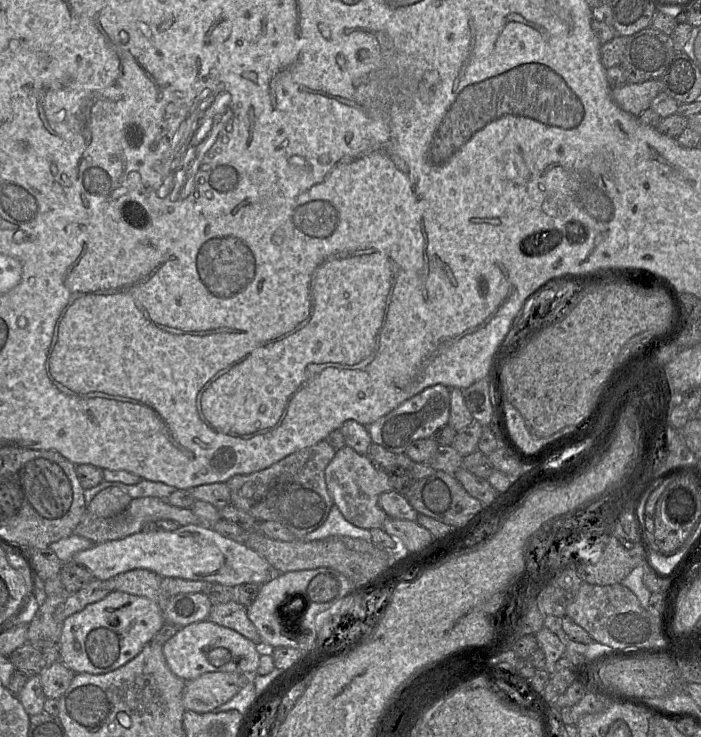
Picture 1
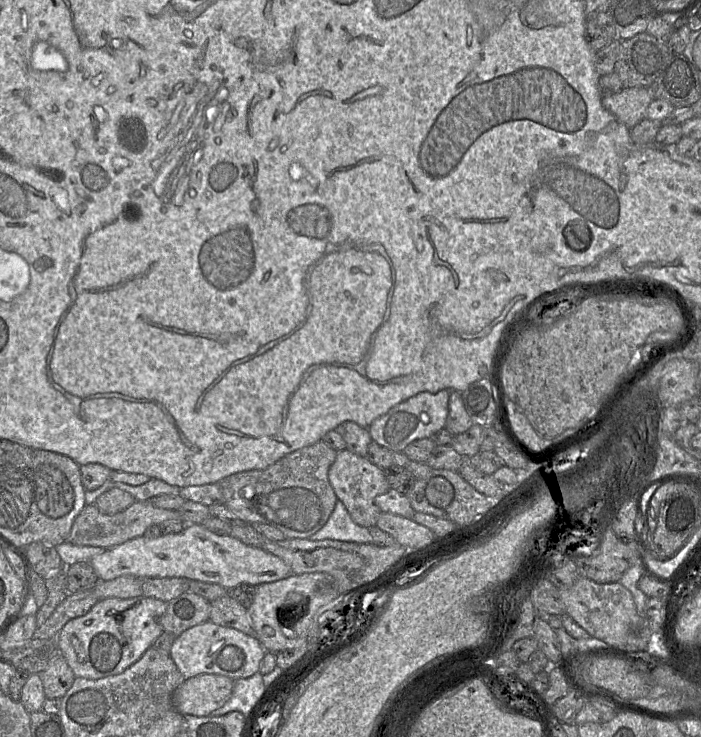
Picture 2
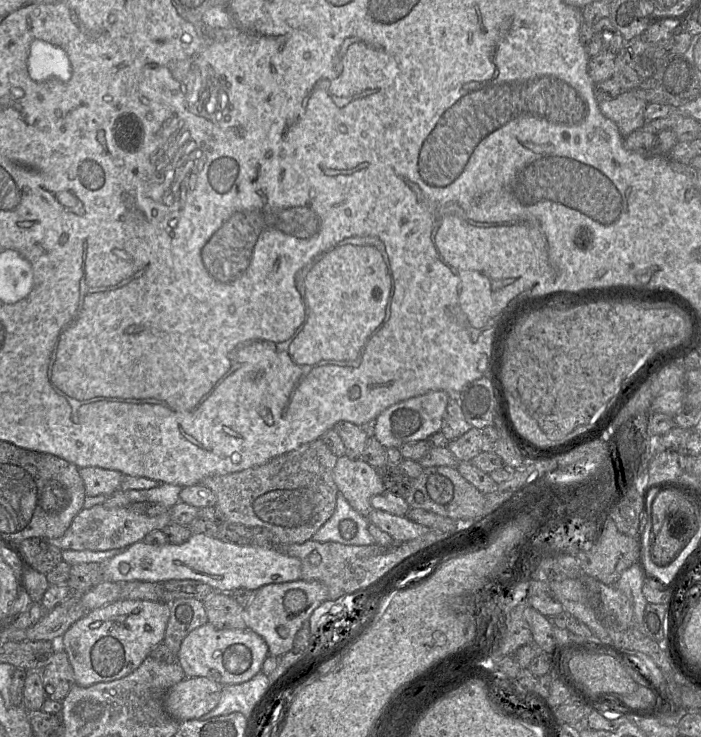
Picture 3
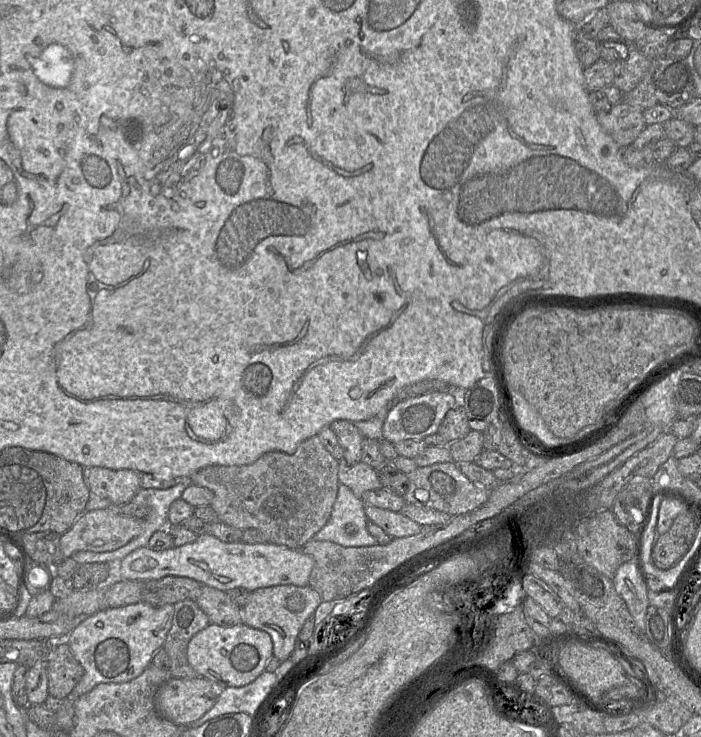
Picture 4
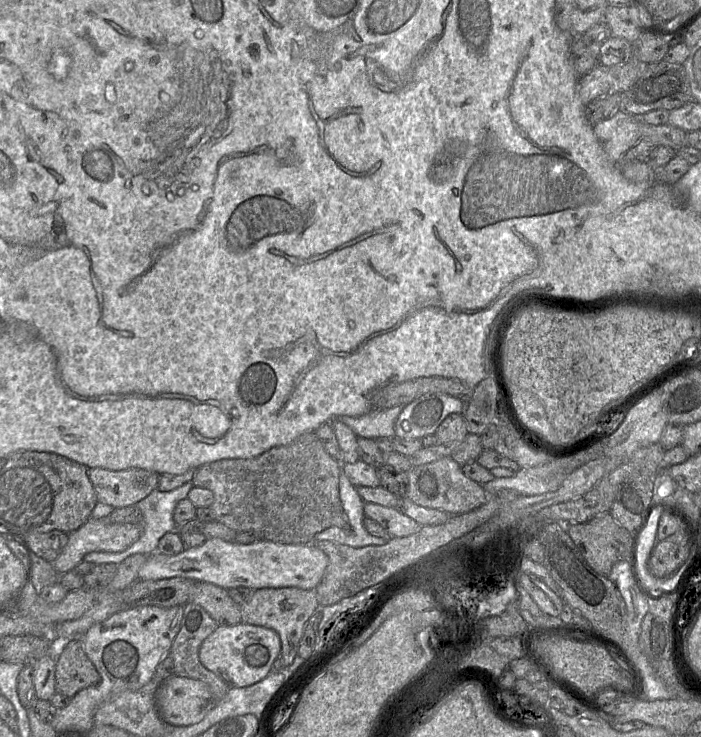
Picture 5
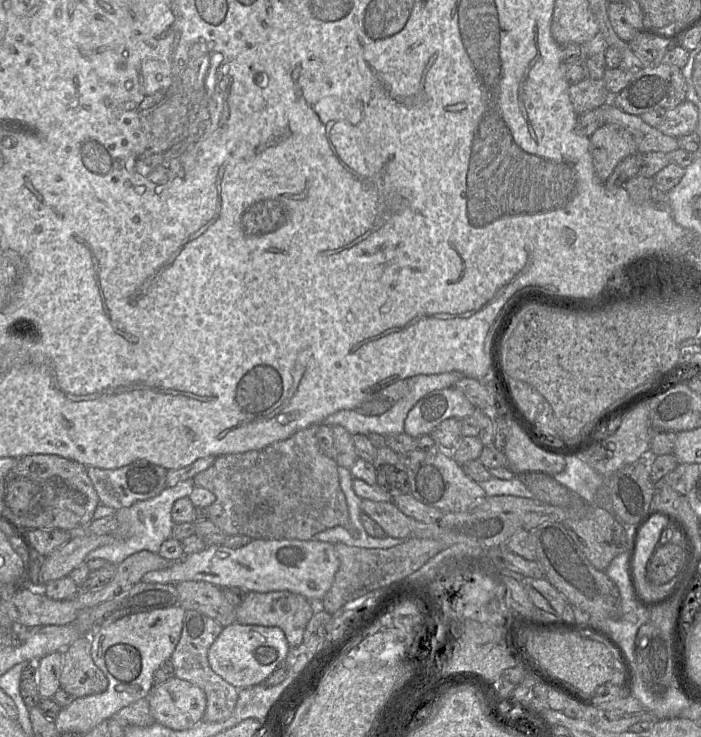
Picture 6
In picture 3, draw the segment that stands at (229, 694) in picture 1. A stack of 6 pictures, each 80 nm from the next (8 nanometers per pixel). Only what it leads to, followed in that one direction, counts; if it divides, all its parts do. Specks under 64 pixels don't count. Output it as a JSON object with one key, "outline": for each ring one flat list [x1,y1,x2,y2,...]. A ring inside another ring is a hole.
{"outline":[[186,677,164,699,167,713,178,721,200,719,220,702,223,685,206,677]]}

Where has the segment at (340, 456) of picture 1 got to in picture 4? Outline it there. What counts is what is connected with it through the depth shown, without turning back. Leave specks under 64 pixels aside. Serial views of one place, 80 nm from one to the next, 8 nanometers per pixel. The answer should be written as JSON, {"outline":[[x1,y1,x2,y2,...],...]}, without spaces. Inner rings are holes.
{"outline":[[344,458,340,459,337,475,340,484,347,486,360,499,366,491,381,489,376,471,363,462,350,464]]}

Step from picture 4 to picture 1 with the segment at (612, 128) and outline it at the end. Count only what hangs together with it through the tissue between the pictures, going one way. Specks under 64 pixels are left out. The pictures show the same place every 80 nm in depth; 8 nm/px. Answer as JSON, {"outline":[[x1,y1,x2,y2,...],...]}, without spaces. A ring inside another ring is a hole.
{"outline":[[648,80,642,83,625,83,611,90,615,104,623,111,639,116,650,108,651,101,660,93,659,81]]}

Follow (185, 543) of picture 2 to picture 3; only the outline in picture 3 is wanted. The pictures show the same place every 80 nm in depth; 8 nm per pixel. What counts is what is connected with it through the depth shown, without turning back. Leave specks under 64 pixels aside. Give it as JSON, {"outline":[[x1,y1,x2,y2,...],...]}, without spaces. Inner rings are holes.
{"outline":[[192,534,180,545,152,546,139,541,102,563,106,580,113,582,163,583,189,579,205,583,222,593,231,593,238,588,256,591,267,584,301,579,301,561,283,553,277,546,240,545,204,534]]}

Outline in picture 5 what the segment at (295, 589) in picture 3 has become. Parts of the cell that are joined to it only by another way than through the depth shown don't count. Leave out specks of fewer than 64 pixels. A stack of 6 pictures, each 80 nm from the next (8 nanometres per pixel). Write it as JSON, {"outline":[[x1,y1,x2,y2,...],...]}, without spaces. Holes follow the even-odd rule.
{"outline":[[297,587,261,588,253,591,250,600,240,606,242,623,262,626,277,632,281,642,281,652,271,666,270,672,289,666,298,653,299,642,308,619,320,609,315,590]]}

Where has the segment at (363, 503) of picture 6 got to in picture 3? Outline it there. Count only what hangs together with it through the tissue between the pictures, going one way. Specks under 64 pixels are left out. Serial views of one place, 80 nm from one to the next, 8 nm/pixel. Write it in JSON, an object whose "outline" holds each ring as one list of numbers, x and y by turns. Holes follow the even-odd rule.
{"outline":[[373,509,368,521,387,533,394,541,416,539,429,531,429,528,409,520,406,516,396,516,388,512]]}

